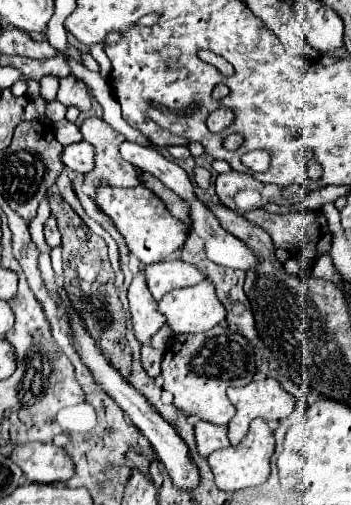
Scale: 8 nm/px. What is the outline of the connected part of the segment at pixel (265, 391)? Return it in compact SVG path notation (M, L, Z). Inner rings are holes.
M275 378L249 382L241 388L229 388L227 396L237 408L237 414L229 422L229 440L233 446L243 440L253 418L277 422L287 418L295 406L295 398Z

